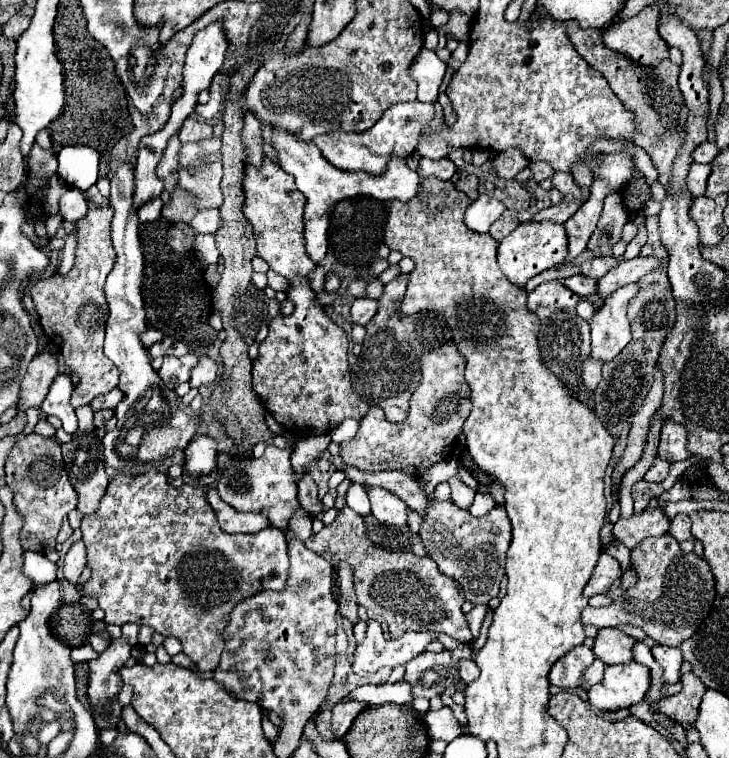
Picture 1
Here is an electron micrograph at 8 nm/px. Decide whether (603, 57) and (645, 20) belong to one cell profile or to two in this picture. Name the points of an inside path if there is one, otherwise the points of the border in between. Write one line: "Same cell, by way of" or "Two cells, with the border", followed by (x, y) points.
Two cells, with the border (601, 29), (603, 44), (609, 50), (626, 56), (635, 66), (641, 68), (649, 67), (651, 69), (670, 59)

